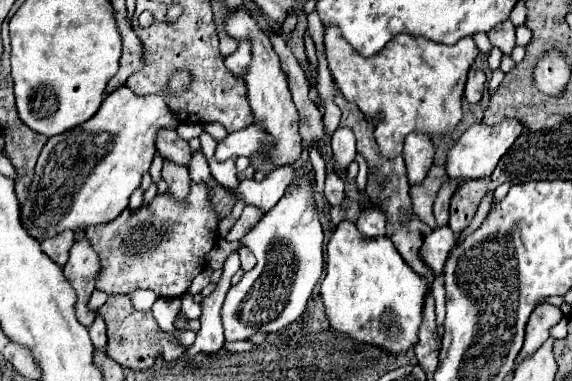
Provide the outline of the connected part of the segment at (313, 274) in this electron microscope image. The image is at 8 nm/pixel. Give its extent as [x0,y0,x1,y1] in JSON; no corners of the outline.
[222,172,324,342]

